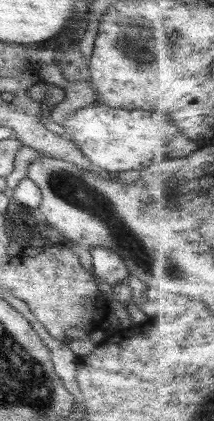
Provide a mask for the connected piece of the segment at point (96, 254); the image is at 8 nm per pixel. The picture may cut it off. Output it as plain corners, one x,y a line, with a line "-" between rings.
93,247
88,251
91,255
92,271
100,281
111,287
125,281
129,273
119,255
103,247

